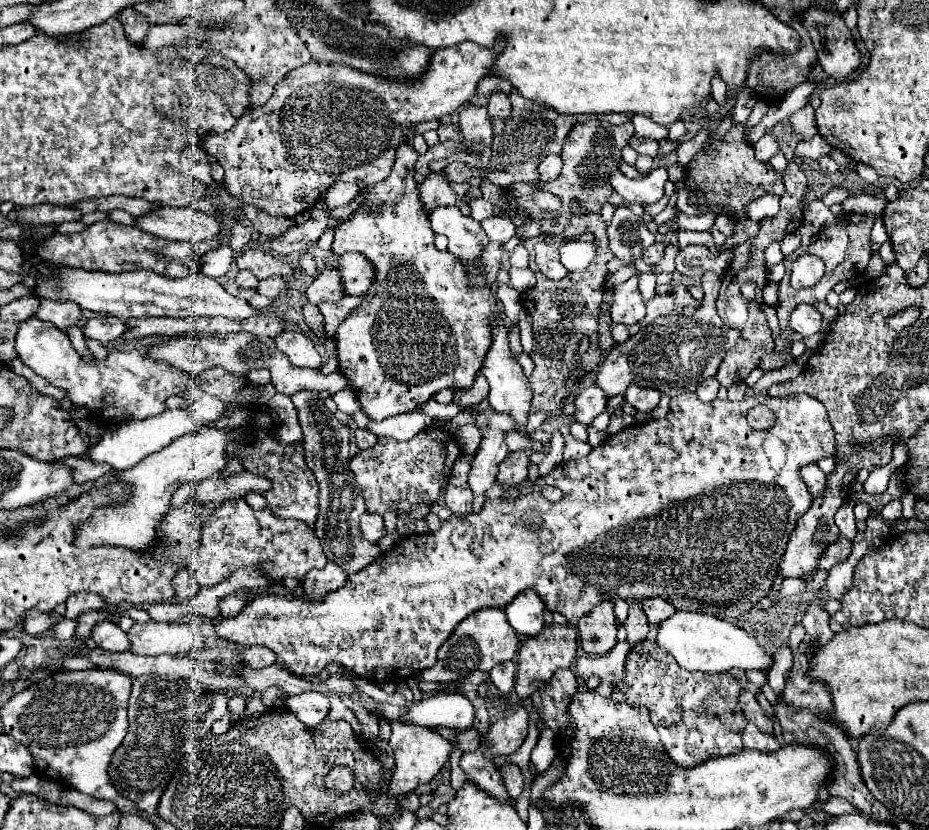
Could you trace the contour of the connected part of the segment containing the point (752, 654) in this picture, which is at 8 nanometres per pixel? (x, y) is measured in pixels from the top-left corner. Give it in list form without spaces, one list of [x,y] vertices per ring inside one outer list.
[[[676,611],[672,617],[660,623],[658,627],[658,645],[666,649],[678,665],[688,671],[702,671],[702,673],[724,673],[730,669],[742,671],[768,671],[774,665],[772,655],[756,641],[756,637],[748,635],[744,629],[736,627],[734,623],[722,621],[714,615],[706,613],[690,613],[690,611]]]

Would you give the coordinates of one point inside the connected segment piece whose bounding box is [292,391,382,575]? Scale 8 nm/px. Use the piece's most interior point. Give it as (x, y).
(340, 501)

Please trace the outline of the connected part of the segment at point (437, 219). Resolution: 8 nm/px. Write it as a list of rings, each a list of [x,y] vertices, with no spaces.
[[[458,207],[434,209],[430,213],[430,223],[434,233],[442,233],[448,237],[448,251],[464,263],[472,287],[486,285],[486,273],[480,255],[490,239],[484,233],[482,225],[472,217],[464,217]]]

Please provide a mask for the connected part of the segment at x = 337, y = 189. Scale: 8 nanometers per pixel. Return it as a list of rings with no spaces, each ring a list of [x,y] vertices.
[[[336,183],[330,187],[330,191],[326,191],[324,195],[324,203],[326,209],[338,209],[348,205],[356,195],[360,193],[360,187],[356,183]]]

